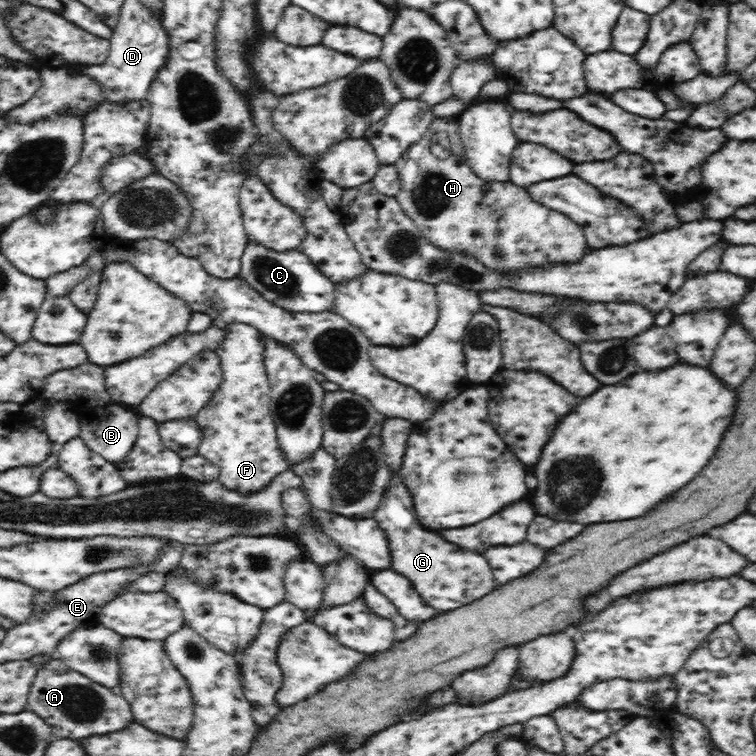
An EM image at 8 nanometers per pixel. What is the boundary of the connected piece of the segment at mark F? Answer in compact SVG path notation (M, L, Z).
M222 324L227 330L224 342L214 350L220 367L222 382L208 408L198 412L196 422L202 430L198 452L220 466L218 481L232 491L247 495L259 491L278 474L289 471L291 464L278 444L276 427L270 413L270 383L265 371L262 334L250 325Z

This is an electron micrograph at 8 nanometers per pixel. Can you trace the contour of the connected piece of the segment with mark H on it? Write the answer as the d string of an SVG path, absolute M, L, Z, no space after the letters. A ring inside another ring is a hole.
M458 116L436 117L424 136L394 164L401 182L400 193L395 198L422 235L436 247L474 256L500 273L580 262L587 246L583 229L560 212L533 201L524 187L478 177L464 153L458 126ZM434 142L438 154L432 154Z

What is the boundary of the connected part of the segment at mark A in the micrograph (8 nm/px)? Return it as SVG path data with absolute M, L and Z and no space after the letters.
M54 656L42 665L30 688L26 711L41 716L59 738L82 740L124 730L134 721L130 704L118 693L92 681L80 672L68 669Z

